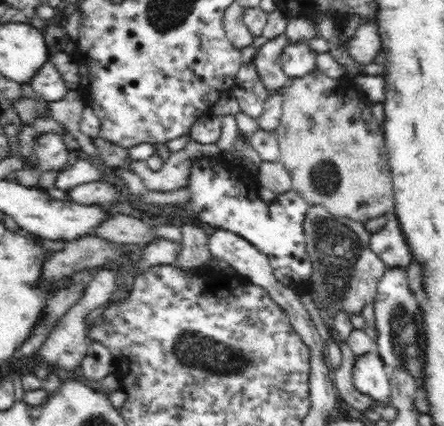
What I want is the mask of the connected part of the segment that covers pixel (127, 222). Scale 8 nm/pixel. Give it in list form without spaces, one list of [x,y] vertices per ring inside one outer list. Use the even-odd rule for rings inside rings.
[[[111,214],[104,219],[93,232],[96,237],[110,242],[123,244],[138,244],[140,246],[154,240],[156,236],[148,223],[133,215]]]

